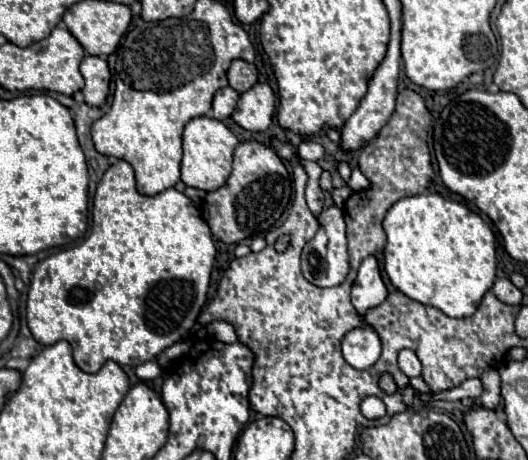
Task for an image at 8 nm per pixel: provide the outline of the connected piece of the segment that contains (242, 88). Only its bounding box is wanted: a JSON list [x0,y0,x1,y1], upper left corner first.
[229,59,257,93]

